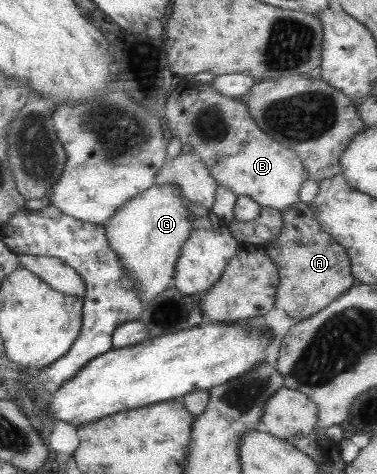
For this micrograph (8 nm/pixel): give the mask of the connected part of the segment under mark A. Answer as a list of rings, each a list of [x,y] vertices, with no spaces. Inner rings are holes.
[[[295,207],[282,210],[282,214],[285,218],[283,231],[279,237],[266,241],[265,246],[269,257],[277,263],[281,277],[276,308],[281,308],[291,318],[306,319],[326,309],[353,287],[355,277],[351,269],[351,255],[347,247],[323,231],[313,209],[309,210],[311,218]],[[299,295],[306,298],[306,304],[299,305]]]

